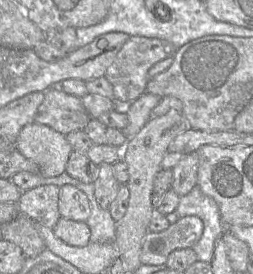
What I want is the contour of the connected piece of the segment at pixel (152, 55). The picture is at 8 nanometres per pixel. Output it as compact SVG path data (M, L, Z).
M130 36L107 68L104 77L113 87L114 99L117 103L132 103L144 92L150 80L149 69L157 62L174 56L177 48L167 40Z

